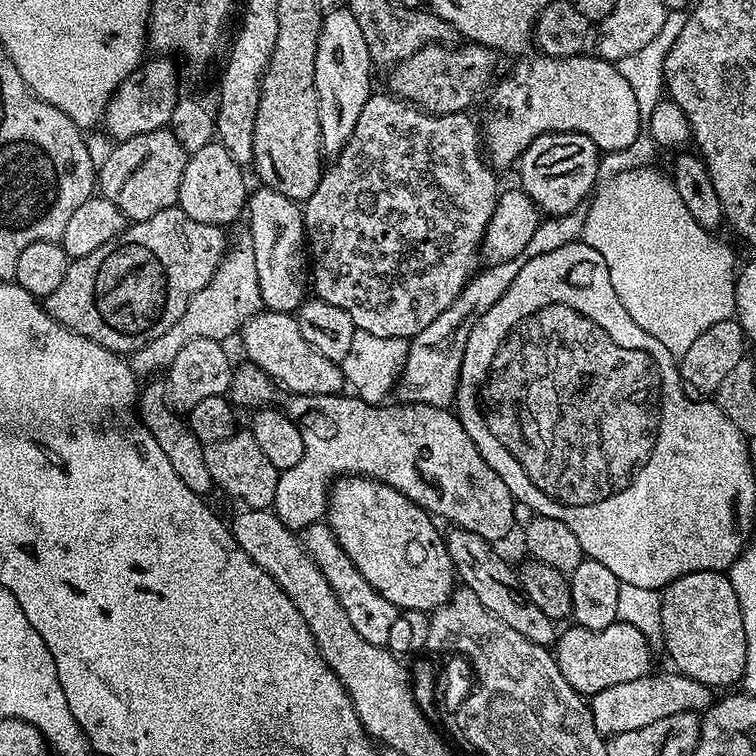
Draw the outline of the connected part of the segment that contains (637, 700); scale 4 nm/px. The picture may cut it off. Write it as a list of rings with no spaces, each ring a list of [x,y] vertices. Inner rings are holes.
[[[667,670],[668,672],[660,672],[655,674],[649,674],[642,678],[634,678],[634,682],[618,682],[618,686],[606,686],[606,690],[598,690],[590,698],[590,707],[592,710],[592,717],[594,718],[594,726],[600,731],[600,735],[605,738],[611,738],[618,734],[626,734],[626,730],[642,730],[648,728],[650,722],[658,722],[658,718],[670,718],[670,714],[686,714],[687,712],[694,712],[697,714],[703,713],[705,710],[712,707],[714,703],[714,692],[713,689],[707,688],[702,682],[698,682],[694,678],[689,676],[683,676],[681,672],[675,670]]]

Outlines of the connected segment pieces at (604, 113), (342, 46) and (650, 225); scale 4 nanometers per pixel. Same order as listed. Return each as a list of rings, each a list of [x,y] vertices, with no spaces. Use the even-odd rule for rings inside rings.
[[[533,54],[529,60],[520,60],[509,76],[501,75],[487,93],[488,109],[482,120],[482,148],[493,169],[508,168],[519,161],[520,156],[542,134],[551,132],[577,132],[586,134],[601,153],[626,150],[642,134],[640,119],[642,113],[634,90],[622,78],[615,63],[601,60],[595,55],[579,54],[572,57],[550,57]]]
[[[348,6],[327,13],[320,21],[318,54],[314,66],[314,86],[318,94],[318,120],[322,126],[322,152],[335,158],[346,146],[354,126],[362,115],[368,97],[373,95],[372,70],[374,63],[367,50],[365,35]]]
[[[645,166],[631,168],[616,176],[607,177],[595,189],[594,195],[587,205],[587,210],[583,243],[589,244],[591,248],[598,250],[598,254],[602,254],[602,262],[606,262],[606,270],[610,270],[610,282],[614,285],[614,294],[618,294],[618,302],[622,302],[622,306],[626,306],[626,314],[630,314],[630,318],[634,318],[634,322],[638,322],[638,326],[642,326],[642,330],[646,330],[646,334],[650,334],[650,338],[658,338],[658,342],[662,342],[662,346],[666,346],[666,350],[670,350],[673,356],[677,358],[684,356],[686,350],[690,350],[690,345],[708,327],[714,326],[714,322],[731,320],[736,316],[736,277],[738,275],[736,256],[722,241],[715,240],[717,237],[713,233],[698,226],[698,222],[694,220],[690,210],[686,210],[686,205],[682,203],[682,198],[674,186],[671,175],[664,173],[663,176],[656,166]]]

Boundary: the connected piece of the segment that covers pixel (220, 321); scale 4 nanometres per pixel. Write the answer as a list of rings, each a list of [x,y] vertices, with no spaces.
[[[240,234],[237,240],[231,241],[228,251],[224,253],[222,262],[216,268],[214,278],[210,278],[207,286],[198,290],[198,294],[194,294],[194,298],[190,298],[190,302],[186,306],[186,314],[182,314],[182,318],[178,318],[178,322],[174,322],[174,326],[170,326],[170,330],[166,330],[166,334],[154,338],[146,347],[139,348],[136,352],[131,353],[130,367],[137,377],[155,377],[172,365],[175,356],[178,355],[178,350],[182,350],[182,346],[186,346],[186,342],[190,342],[194,338],[227,341],[227,336],[232,336],[235,332],[237,335],[243,329],[244,323],[261,311],[261,308],[262,294],[258,290],[258,266],[254,266],[254,246],[248,235]]]

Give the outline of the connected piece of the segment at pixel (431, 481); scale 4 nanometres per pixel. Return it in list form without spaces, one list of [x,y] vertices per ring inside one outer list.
[[[292,394],[287,399],[288,401],[283,401],[282,407],[298,426],[304,447],[302,462],[282,472],[278,478],[278,488],[274,490],[271,511],[275,512],[276,517],[287,528],[303,530],[323,521],[328,510],[330,481],[346,475],[368,476],[371,480],[381,480],[406,498],[413,500],[419,508],[433,517],[441,521],[452,520],[448,522],[455,527],[464,528],[493,542],[499,542],[511,528],[514,528],[514,510],[517,501],[510,494],[506,482],[502,482],[502,478],[498,478],[498,474],[490,470],[486,458],[478,454],[474,442],[470,442],[470,434],[466,434],[455,411],[430,404],[403,402],[381,406],[376,402],[362,400],[355,394],[335,396]]]

